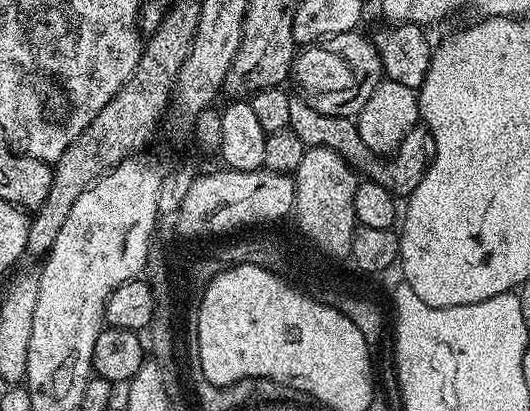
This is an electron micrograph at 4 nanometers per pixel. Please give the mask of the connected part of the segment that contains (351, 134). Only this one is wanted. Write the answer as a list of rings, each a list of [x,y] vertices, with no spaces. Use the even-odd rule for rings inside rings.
[[[300,99],[291,100],[291,119],[288,129],[299,135],[299,139],[303,139],[305,146],[310,149],[335,151],[342,159],[348,161],[354,170],[360,171],[368,180],[387,187],[401,199],[408,198],[409,194],[415,191],[415,187],[423,179],[433,160],[433,137],[421,123],[407,134],[395,152],[388,154],[384,159],[372,153],[363,143],[363,139],[359,139],[359,131],[350,118],[323,115],[315,111],[315,107]]]

